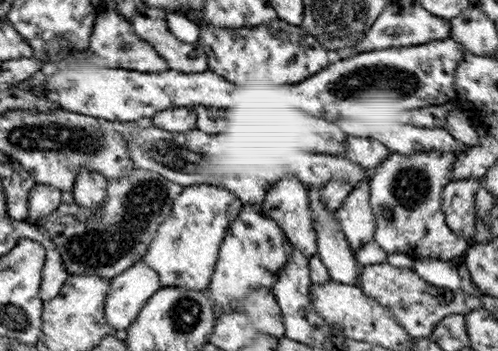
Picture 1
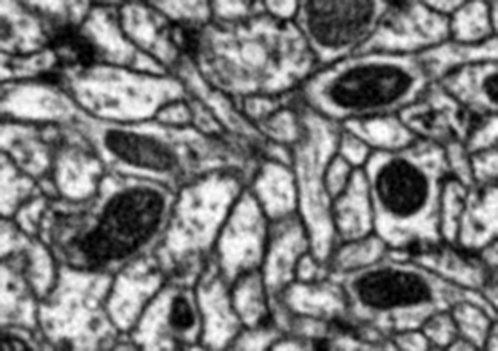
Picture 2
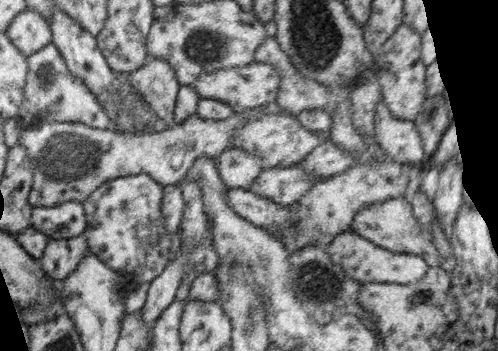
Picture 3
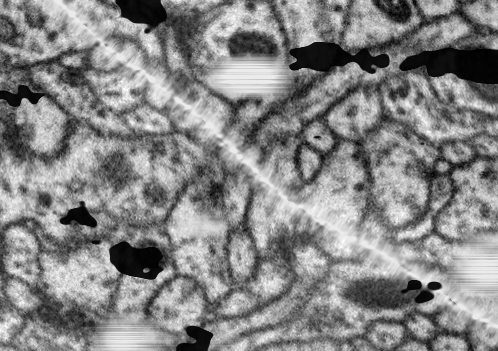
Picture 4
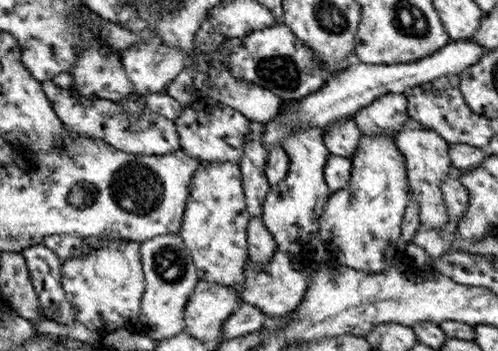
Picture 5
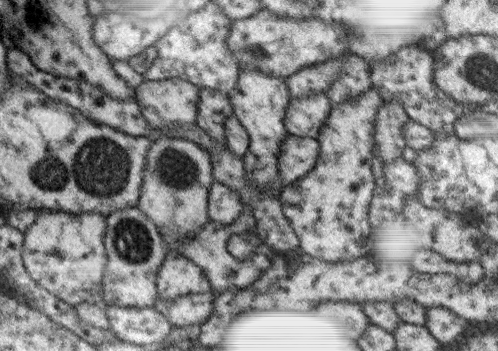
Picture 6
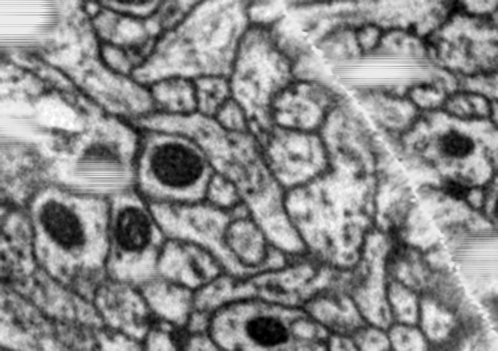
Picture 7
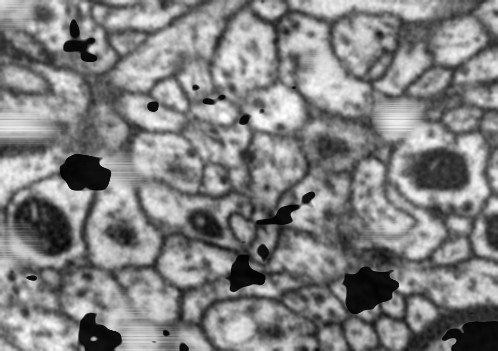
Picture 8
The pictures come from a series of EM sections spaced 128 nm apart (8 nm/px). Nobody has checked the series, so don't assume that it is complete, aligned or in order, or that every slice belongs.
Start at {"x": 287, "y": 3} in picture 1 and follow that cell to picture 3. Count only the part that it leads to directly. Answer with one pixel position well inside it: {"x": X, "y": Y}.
{"x": 66, "y": 221}

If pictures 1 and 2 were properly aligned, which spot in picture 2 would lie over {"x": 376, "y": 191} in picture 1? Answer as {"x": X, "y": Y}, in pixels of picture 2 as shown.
{"x": 376, "y": 192}

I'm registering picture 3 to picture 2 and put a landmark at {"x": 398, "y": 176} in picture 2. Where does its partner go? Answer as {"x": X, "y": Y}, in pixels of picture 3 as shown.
{"x": 194, "y": 46}

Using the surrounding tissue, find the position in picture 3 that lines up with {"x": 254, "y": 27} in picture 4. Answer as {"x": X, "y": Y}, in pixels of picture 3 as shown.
{"x": 109, "y": 219}

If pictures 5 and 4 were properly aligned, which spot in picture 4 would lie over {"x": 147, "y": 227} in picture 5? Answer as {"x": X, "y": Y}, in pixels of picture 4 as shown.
{"x": 122, "y": 212}

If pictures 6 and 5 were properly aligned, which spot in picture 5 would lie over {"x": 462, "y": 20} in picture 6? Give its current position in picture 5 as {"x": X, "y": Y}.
{"x": 485, "y": 30}

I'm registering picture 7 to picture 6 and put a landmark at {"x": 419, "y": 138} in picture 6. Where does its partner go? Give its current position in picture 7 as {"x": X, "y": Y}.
{"x": 424, "y": 125}

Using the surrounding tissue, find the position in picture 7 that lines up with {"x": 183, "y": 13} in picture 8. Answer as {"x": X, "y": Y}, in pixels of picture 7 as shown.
{"x": 191, "y": 14}

